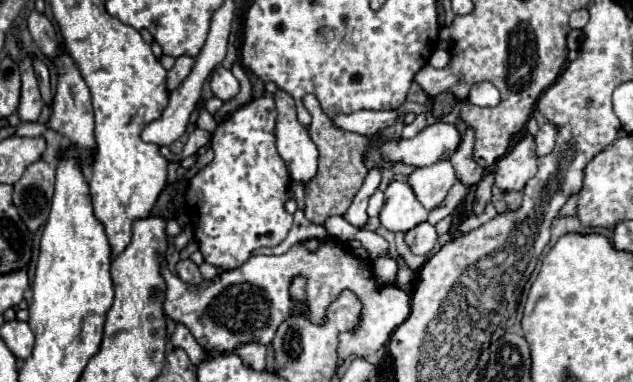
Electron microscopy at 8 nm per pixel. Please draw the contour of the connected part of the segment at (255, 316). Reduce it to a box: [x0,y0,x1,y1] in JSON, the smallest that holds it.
[160,238,410,366]

